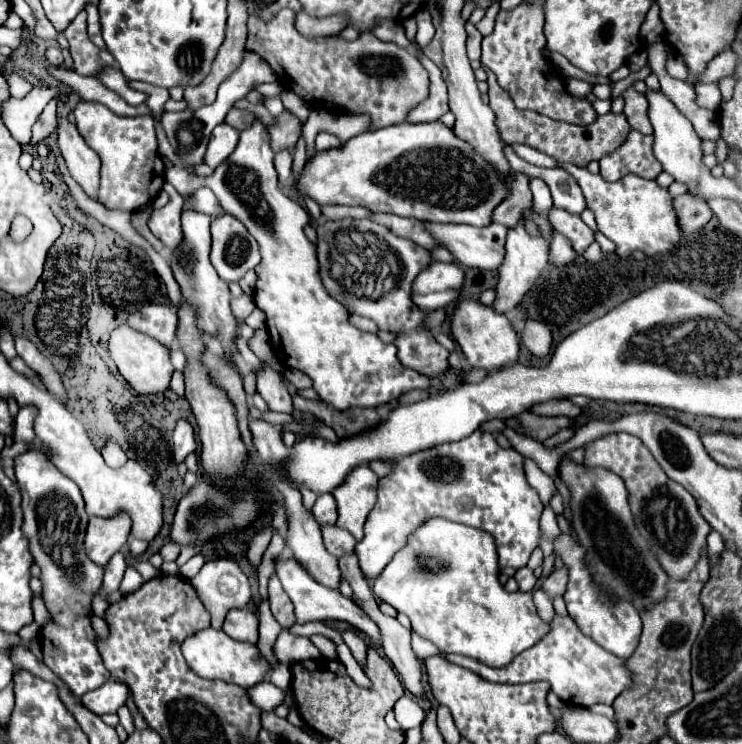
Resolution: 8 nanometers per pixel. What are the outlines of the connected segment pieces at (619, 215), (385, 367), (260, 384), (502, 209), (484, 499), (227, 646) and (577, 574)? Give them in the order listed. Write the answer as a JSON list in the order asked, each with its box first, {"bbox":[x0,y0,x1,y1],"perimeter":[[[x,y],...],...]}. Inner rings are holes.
[{"bbox":[513,146,681,258],"perimeter":[[[513,146],[513,148],[517,156],[523,158],[525,162],[541,168],[563,168],[577,180],[587,200],[587,208],[595,214],[599,230],[617,244],[617,254],[621,258],[627,258],[635,250],[643,250],[647,256],[663,254],[679,242],[681,230],[675,218],[671,196],[665,188],[657,186],[655,180],[645,180],[635,174],[627,174],[617,182],[605,182],[601,174],[591,174],[587,168],[581,168],[581,166],[557,164],[551,156],[535,148],[529,148],[529,146]]]},{"bbox":[165,122,469,410],"perimeter":[[[255,122],[249,130],[241,132],[235,154],[217,166],[213,174],[195,176],[173,166],[165,172],[165,178],[183,198],[193,196],[203,186],[213,190],[221,208],[241,220],[259,242],[263,260],[255,268],[255,306],[267,316],[265,324],[279,362],[289,370],[305,372],[315,382],[317,394],[337,410],[375,408],[385,402],[395,402],[409,390],[427,392],[433,388],[437,392],[447,392],[465,384],[469,378],[467,368],[453,370],[449,366],[443,376],[435,378],[419,374],[399,362],[395,344],[385,344],[377,334],[363,332],[349,322],[349,310],[327,294],[319,278],[315,244],[303,232],[311,218],[303,206],[291,202],[279,190],[271,152],[265,126]],[[229,164],[247,170],[229,170]]]},{"bbox":[257,366,295,414],"perimeter":[[[265,366],[261,372],[257,372],[257,390],[267,402],[269,410],[273,412],[283,412],[283,414],[295,414],[295,406],[291,402],[291,396],[281,380],[281,376]]]},{"bbox":[493,172,533,228],"perimeter":[[[517,172],[515,184],[511,186],[511,196],[495,208],[493,220],[511,228],[515,226],[515,222],[521,220],[521,214],[531,206],[533,206],[533,196],[529,190],[529,176]]]},{"bbox":[357,430,543,576],"perimeter":[[[475,430],[471,436],[461,438],[459,442],[445,442],[443,446],[433,446],[431,450],[419,450],[419,454],[409,454],[395,464],[395,470],[379,480],[379,498],[365,522],[365,538],[357,544],[357,558],[365,576],[377,576],[391,558],[403,550],[409,534],[413,534],[427,518],[447,518],[465,526],[485,530],[493,536],[497,546],[497,560],[501,568],[523,568],[529,560],[529,554],[537,548],[539,542],[539,518],[543,504],[537,492],[529,486],[523,470],[523,456],[513,448],[501,448],[493,434]]]},{"bbox":[181,628,271,688],"perimeter":[[[213,628],[201,630],[195,636],[187,638],[181,648],[183,648],[183,656],[189,664],[189,668],[199,678],[223,680],[223,682],[237,684],[241,688],[251,688],[251,686],[263,682],[271,672],[271,666],[267,666],[267,660],[263,658],[263,654],[259,654],[257,644],[233,640],[223,630],[213,630]]]},{"bbox":[557,534,641,660],"perimeter":[[[561,534],[561,538],[557,540],[557,550],[563,556],[565,566],[569,566],[569,584],[567,584],[567,592],[563,596],[567,610],[569,610],[569,616],[577,622],[577,626],[581,628],[581,632],[585,636],[593,638],[607,652],[627,660],[639,644],[639,636],[641,636],[639,612],[627,600],[615,600],[613,606],[605,604],[609,598],[603,596],[603,590],[593,582],[593,578],[585,566],[585,560],[583,560],[585,552],[573,536]]]}]

